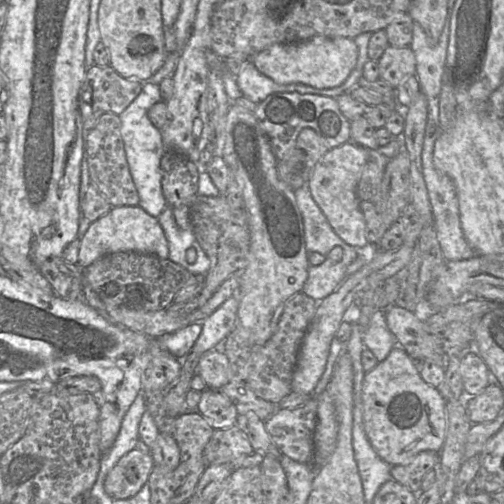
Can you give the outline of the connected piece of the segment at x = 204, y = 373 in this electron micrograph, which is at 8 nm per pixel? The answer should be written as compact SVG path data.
M214 349L204 352L200 355L196 375L203 378L207 388L219 390L230 382L228 358Z

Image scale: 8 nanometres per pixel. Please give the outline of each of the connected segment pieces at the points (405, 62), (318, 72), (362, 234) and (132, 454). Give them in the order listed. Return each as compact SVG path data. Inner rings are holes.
M387 45L377 60L379 78L396 88L408 75L415 74L416 60L412 49Z
M316 36L295 43L276 43L251 56L255 67L278 84L300 83L314 88L340 85L354 68L358 49L350 37Z
M352 141L328 149L314 165L307 182L313 200L336 235L346 244L357 248L362 248L368 243L366 223L356 194L361 171L369 160L368 149L371 148L365 148Z
M132 449L108 472L105 492L114 499L128 499L136 495L147 483L155 463L151 454Z

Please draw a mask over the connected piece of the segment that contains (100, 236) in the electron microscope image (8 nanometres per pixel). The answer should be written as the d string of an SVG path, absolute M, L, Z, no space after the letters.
M138 205L115 206L106 214L91 222L80 240L78 266L85 268L107 253L135 251L155 255L161 259L169 256L168 242L157 218Z

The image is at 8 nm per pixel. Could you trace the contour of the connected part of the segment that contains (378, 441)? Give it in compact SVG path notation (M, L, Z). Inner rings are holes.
M393 348L385 360L379 362L364 375L362 383L363 421L365 433L382 460L390 464L404 465L420 452L440 452L447 434L446 403L439 390L426 383L420 376L418 363L409 357L404 348Z

